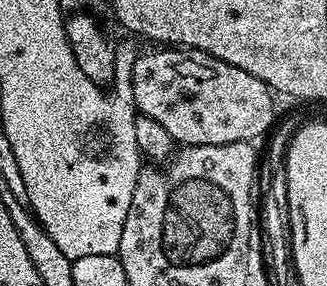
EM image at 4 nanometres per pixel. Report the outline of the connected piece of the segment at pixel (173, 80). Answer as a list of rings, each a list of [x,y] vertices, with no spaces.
[[[153,49],[150,55],[138,54],[133,61],[133,102],[136,110],[163,125],[172,142],[186,147],[227,145],[257,141],[274,126],[274,92],[259,77],[243,73],[243,69],[219,61],[206,51],[196,49]]]

